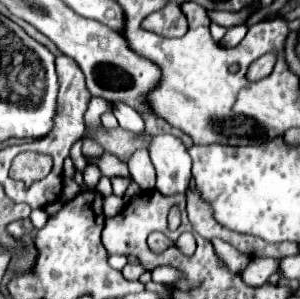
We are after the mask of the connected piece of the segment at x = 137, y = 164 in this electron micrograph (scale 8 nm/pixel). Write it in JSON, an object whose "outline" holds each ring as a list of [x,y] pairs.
{"outline":[[[138,150],[130,156],[128,160],[130,176],[132,180],[142,188],[142,190],[152,190],[154,188],[154,168],[148,156],[148,150]]]}

